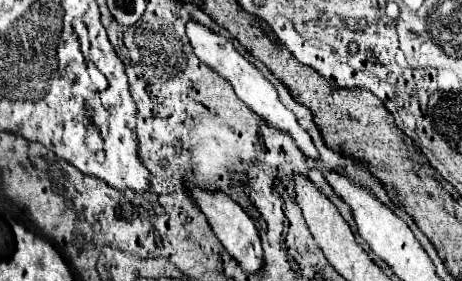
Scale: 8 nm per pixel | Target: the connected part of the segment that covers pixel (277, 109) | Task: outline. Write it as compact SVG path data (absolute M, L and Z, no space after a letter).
M188 22L186 26L186 34L190 38L190 44L194 48L194 54L206 64L210 66L216 74L220 74L222 78L226 78L226 82L234 88L236 96L248 106L252 108L270 128L276 128L280 132L286 132L292 136L292 140L296 142L298 150L304 154L304 158L308 160L320 160L320 154L318 150L314 148L310 136L306 130L300 128L300 124L296 122L296 116L278 100L278 94L276 94L276 88L262 76L262 72L252 64L248 62L242 54L236 52L236 48L232 46L232 42L228 42L226 38L222 38L220 34L214 34L210 32L208 28L202 28L202 24L194 24L194 22Z

